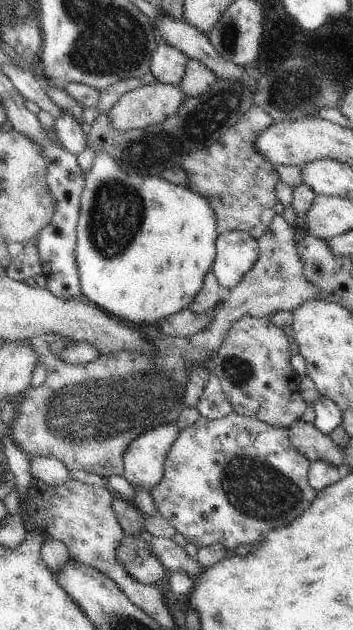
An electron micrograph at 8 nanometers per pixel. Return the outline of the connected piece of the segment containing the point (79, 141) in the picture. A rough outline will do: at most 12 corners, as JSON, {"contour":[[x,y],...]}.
{"contour":[[70,112],[58,116],[57,144],[78,156],[87,148],[87,128]]}

